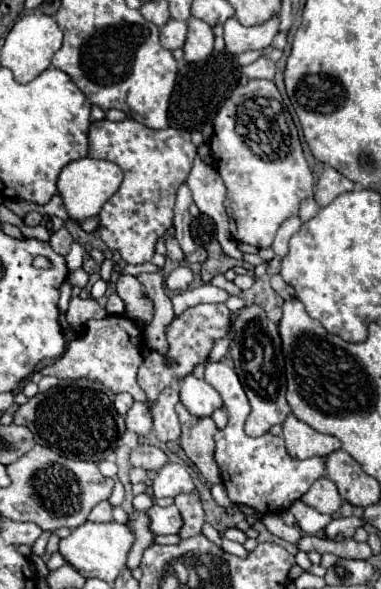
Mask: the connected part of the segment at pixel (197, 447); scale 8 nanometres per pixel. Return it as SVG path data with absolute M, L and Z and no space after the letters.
M182 403L176 405L176 413L182 423L182 437L180 437L180 447L188 455L188 459L200 469L204 479L208 483L220 483L220 473L214 463L214 433L216 433L216 423L212 417L194 417L192 413L186 411Z

